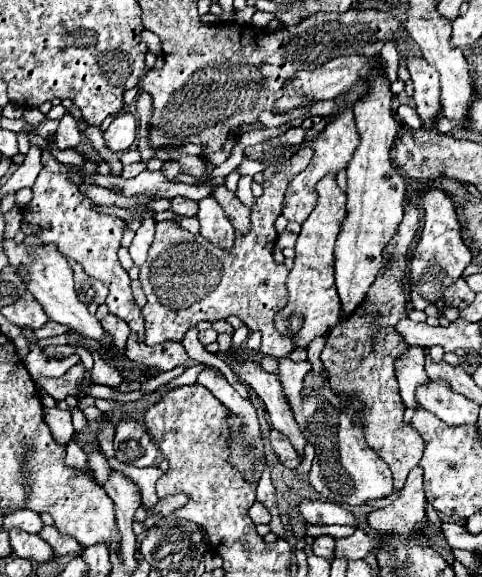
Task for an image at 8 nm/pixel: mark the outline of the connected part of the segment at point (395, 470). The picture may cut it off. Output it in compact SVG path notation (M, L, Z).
M406 203L404 219L398 227L396 239L390 241L386 255L390 257L390 267L384 275L376 279L368 297L356 313L340 321L328 333L328 343L322 351L322 363L328 371L328 381L332 391L338 395L360 395L364 401L362 421L366 431L366 443L376 451L376 455L390 467L394 477L394 491L404 487L406 475L412 467L418 465L424 452L424 441L420 433L412 426L404 423L404 401L398 393L398 383L394 375L394 361L400 353L408 349L400 335L396 333L396 321L408 317L406 313L406 293L404 293L404 273L408 267L408 245L416 241L418 231L418 207L414 203Z

